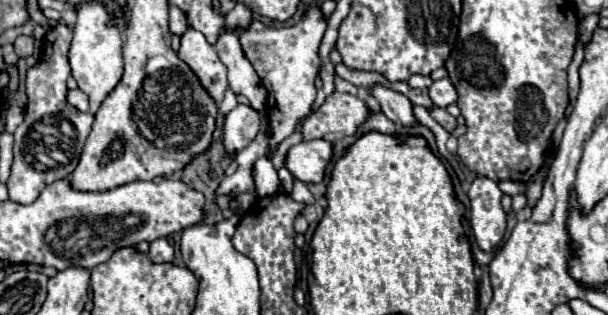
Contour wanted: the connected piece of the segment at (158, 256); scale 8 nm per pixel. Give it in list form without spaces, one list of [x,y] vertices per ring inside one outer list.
[[[157,238],[155,242],[151,242],[151,248],[149,248],[149,260],[155,262],[155,264],[161,264],[161,262],[173,262],[175,260],[175,250],[173,246],[167,242],[167,238]]]

